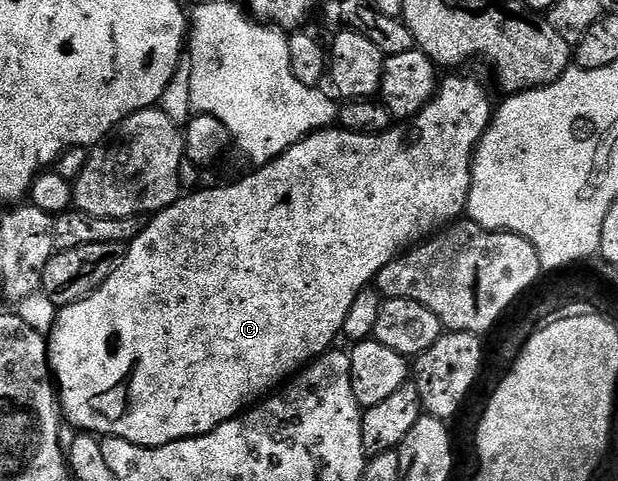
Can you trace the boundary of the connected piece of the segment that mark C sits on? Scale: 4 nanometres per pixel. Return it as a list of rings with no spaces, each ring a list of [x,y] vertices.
[[[466,73],[447,74],[450,76],[448,76],[447,79],[445,76],[445,78],[441,80],[439,89],[436,94],[434,94],[430,104],[428,104],[420,114],[413,115],[412,118],[391,126],[390,130],[385,131],[384,133],[380,133],[379,135],[357,135],[351,131],[343,131],[341,129],[316,131],[312,135],[307,135],[305,139],[301,139],[296,145],[289,147],[283,155],[278,155],[270,163],[266,163],[262,167],[251,170],[251,175],[246,175],[243,179],[238,179],[235,183],[228,184],[227,187],[204,188],[205,186],[203,186],[193,193],[183,194],[182,197],[186,200],[186,203],[183,203],[181,198],[178,198],[171,206],[174,211],[171,211],[169,207],[166,207],[164,210],[157,212],[157,214],[147,222],[146,228],[144,228],[125,248],[122,262],[119,263],[118,268],[110,274],[108,281],[104,281],[104,285],[100,285],[100,289],[96,289],[92,292],[87,299],[81,299],[72,305],[61,308],[56,317],[56,321],[54,322],[54,329],[49,332],[48,350],[50,353],[50,370],[54,376],[54,382],[60,400],[60,410],[64,416],[65,422],[69,424],[69,426],[71,423],[72,426],[78,427],[74,429],[77,429],[82,433],[93,433],[99,437],[113,437],[114,439],[132,441],[141,447],[163,447],[164,445],[175,443],[181,439],[195,439],[204,433],[212,433],[212,429],[224,425],[230,419],[238,418],[238,416],[251,405],[257,404],[263,397],[269,396],[275,388],[285,384],[291,376],[301,372],[303,368],[313,363],[319,355],[325,355],[327,351],[331,350],[331,348],[335,346],[334,338],[339,338],[339,336],[342,335],[344,317],[348,317],[348,309],[352,309],[352,301],[356,301],[356,297],[359,293],[366,287],[371,286],[371,284],[377,280],[380,269],[384,269],[384,265],[388,265],[392,260],[397,259],[400,253],[431,238],[435,233],[455,222],[455,220],[465,212],[468,193],[470,192],[470,166],[474,163],[474,151],[478,147],[478,142],[482,140],[484,132],[490,128],[492,103],[490,107],[490,95],[486,92],[486,87],[480,80],[473,79],[470,75],[462,74]]]

